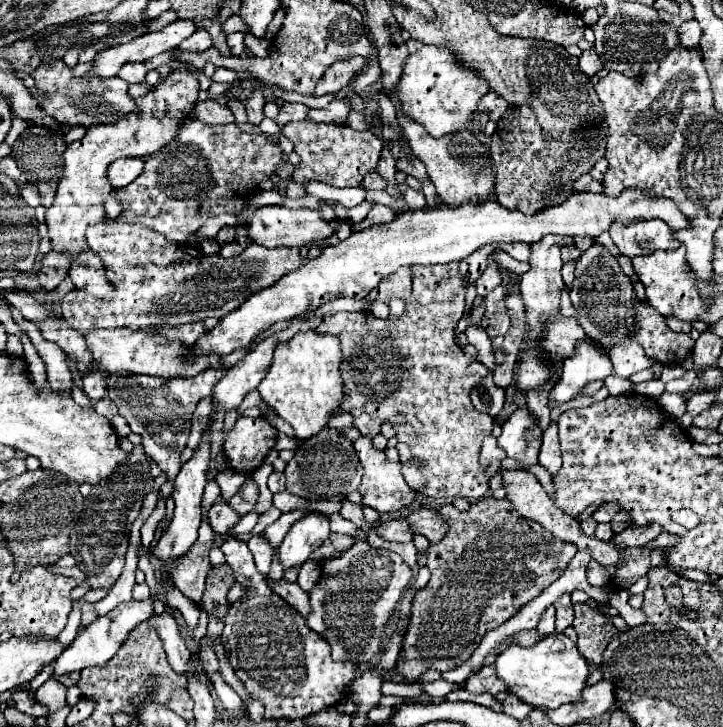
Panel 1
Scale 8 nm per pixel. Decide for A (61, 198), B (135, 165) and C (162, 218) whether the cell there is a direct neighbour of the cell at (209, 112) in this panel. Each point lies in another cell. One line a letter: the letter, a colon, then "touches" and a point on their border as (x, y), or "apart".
A: touches (193, 109)
B: apart
C: touches (212, 124)

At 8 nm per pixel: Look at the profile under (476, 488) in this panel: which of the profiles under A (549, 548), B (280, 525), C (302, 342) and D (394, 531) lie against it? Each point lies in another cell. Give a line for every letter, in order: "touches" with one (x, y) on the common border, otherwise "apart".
A: touches (480, 498)
B: apart
C: touches (339, 344)
D: apart

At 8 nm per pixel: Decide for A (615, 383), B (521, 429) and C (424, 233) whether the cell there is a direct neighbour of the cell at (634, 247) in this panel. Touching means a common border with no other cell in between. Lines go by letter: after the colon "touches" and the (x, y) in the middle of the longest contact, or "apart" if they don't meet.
A: apart
B: apart
C: touches (667, 224)

